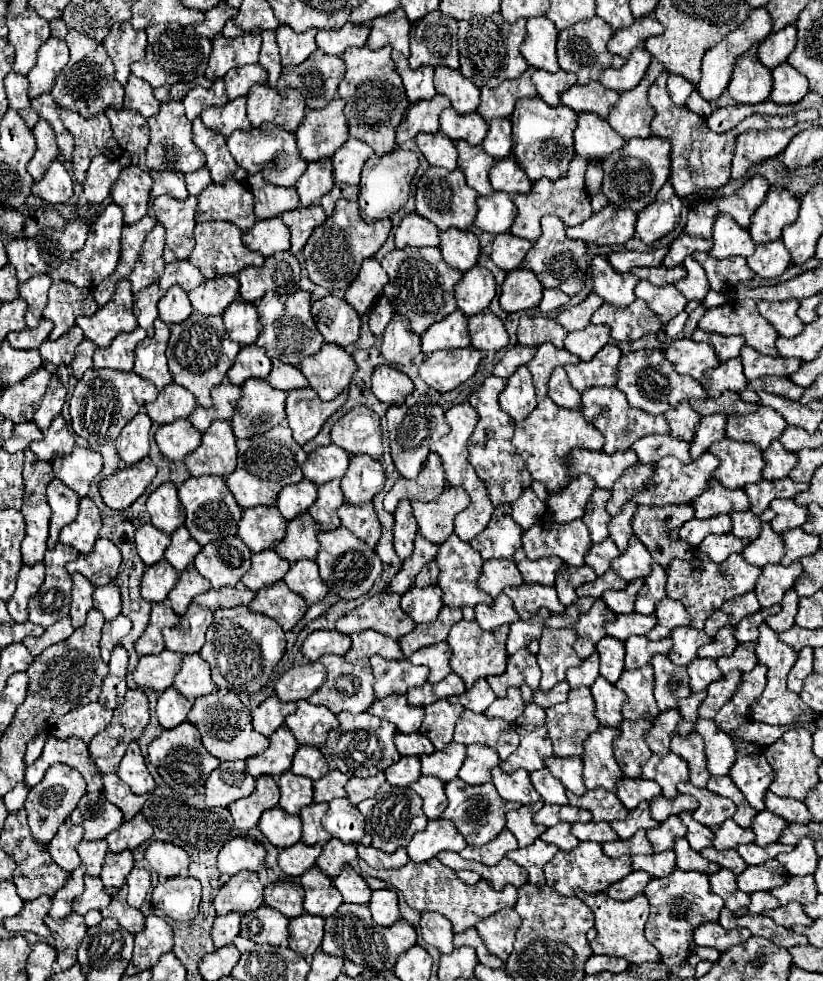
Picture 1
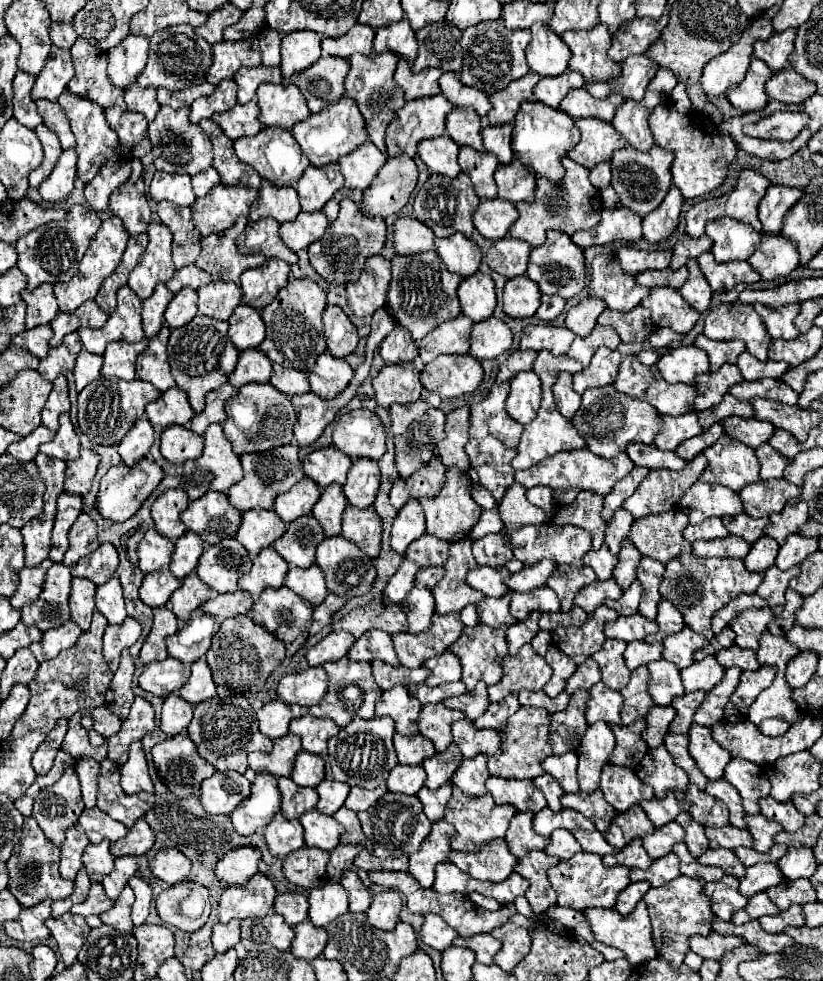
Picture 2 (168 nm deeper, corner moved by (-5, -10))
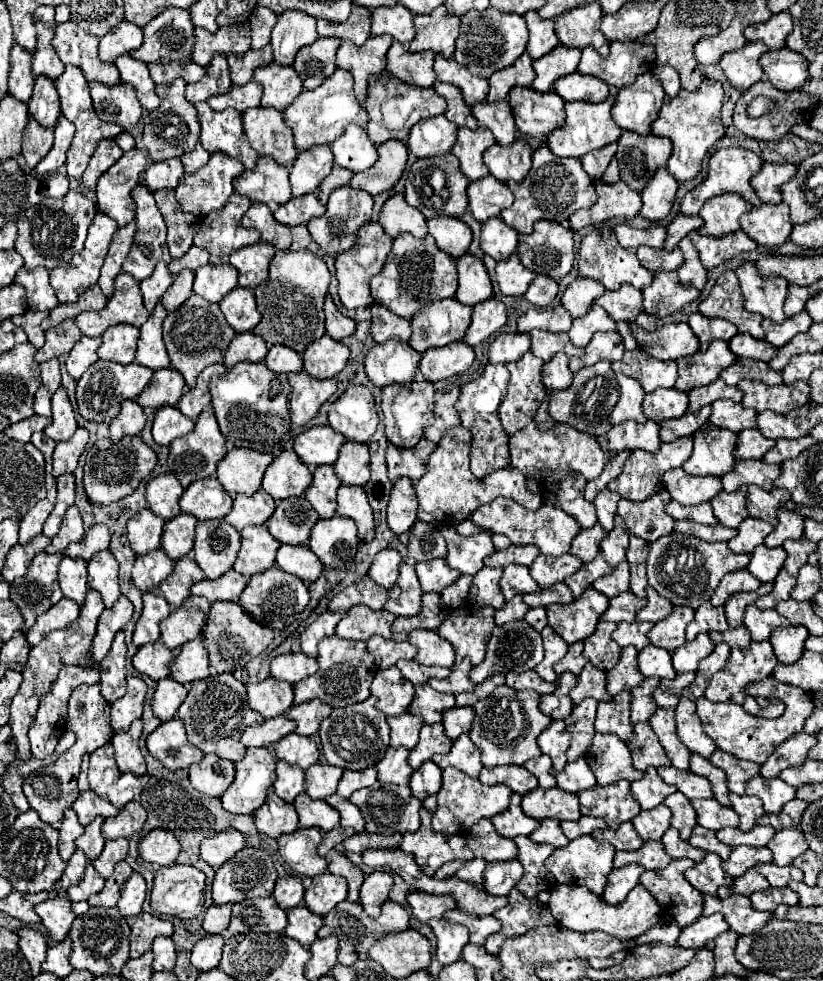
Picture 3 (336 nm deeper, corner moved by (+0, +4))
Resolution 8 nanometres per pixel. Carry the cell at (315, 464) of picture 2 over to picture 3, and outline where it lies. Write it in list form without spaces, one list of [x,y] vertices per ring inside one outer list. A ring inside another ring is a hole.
[[[311,426],[293,438],[293,450],[309,468],[317,468],[321,464],[335,464],[343,442],[345,442],[345,438],[339,432],[335,432],[331,426]]]

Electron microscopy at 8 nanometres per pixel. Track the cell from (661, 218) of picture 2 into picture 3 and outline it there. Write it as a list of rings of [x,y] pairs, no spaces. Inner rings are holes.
[[[665,166],[659,168],[641,192],[643,198],[641,216],[647,220],[665,218],[675,202],[675,192],[677,192],[677,180]]]

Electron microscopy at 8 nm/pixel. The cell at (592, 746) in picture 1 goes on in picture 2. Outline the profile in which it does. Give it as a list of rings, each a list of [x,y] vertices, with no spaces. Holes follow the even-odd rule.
[[[606,722],[590,724],[578,752],[578,782],[580,790],[592,794],[600,788],[602,768],[614,752],[614,734]]]

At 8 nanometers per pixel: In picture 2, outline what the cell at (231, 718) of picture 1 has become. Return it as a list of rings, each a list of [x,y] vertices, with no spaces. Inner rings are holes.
[[[214,696],[206,702],[200,702],[194,708],[192,722],[188,724],[188,736],[196,742],[198,754],[206,758],[210,764],[214,764],[214,768],[220,772],[236,770],[244,774],[248,770],[248,752],[270,754],[272,750],[272,740],[258,730],[256,714],[244,696]]]

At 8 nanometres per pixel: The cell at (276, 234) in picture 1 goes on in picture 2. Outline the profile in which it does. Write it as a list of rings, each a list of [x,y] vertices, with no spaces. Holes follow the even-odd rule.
[[[274,218],[250,222],[244,230],[244,240],[240,242],[246,254],[264,254],[266,258],[280,258],[288,264],[298,262],[298,256],[282,242],[280,224]]]

